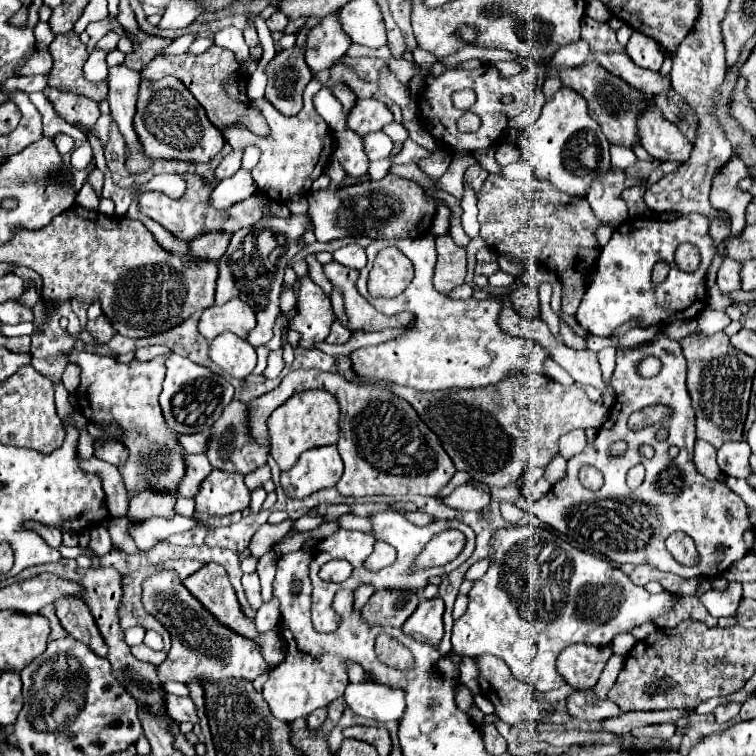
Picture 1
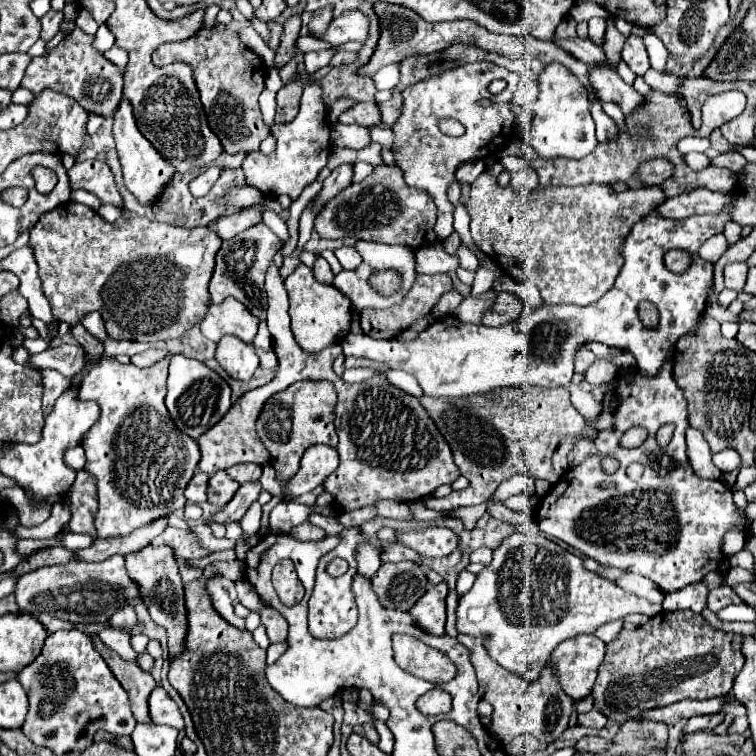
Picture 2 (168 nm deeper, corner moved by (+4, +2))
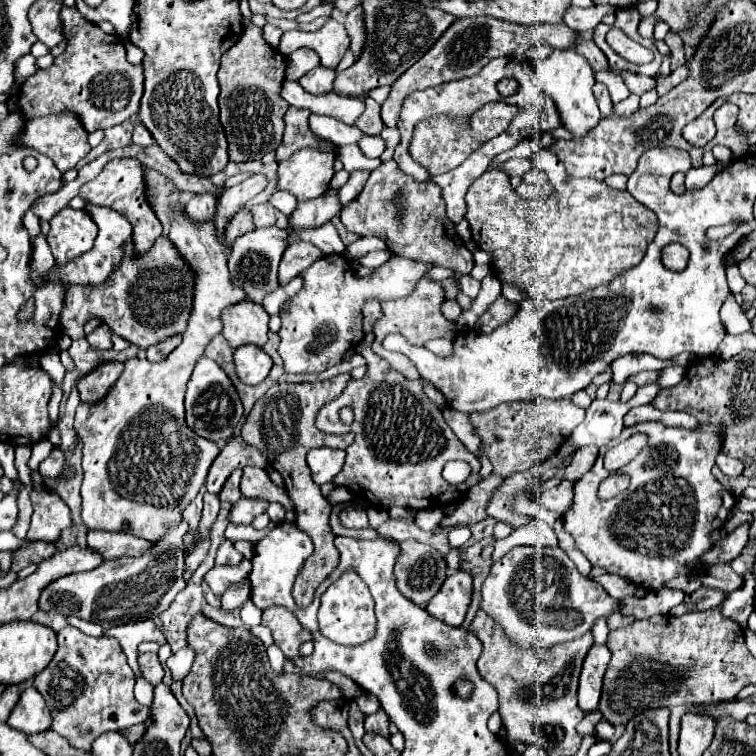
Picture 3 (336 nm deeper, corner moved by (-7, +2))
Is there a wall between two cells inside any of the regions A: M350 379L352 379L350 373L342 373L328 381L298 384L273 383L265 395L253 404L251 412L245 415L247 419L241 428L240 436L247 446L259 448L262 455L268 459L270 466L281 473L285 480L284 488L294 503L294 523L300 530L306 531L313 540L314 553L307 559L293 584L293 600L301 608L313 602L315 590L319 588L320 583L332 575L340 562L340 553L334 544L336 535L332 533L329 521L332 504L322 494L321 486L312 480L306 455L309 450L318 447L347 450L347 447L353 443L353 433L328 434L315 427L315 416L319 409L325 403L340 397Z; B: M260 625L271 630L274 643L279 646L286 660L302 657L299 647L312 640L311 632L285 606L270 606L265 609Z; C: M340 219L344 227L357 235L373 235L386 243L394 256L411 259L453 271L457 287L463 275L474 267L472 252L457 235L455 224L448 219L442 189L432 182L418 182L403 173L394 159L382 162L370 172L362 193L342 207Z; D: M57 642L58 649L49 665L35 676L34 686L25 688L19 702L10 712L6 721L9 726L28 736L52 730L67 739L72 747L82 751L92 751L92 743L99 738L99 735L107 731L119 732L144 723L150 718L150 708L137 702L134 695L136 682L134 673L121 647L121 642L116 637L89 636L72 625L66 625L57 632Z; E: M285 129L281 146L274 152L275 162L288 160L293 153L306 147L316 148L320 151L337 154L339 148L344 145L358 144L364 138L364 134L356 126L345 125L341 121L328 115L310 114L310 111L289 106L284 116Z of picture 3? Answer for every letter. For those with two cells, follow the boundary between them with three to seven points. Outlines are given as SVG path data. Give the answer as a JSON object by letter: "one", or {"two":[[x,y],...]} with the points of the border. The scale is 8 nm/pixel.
{"A":"one","B":"one","C":"one","D":{"two":[[34,686],[44,699],[51,715],[50,729]]},"E":{"two":[[309,113],[307,123],[310,129],[318,137],[332,141],[340,147]]}}

